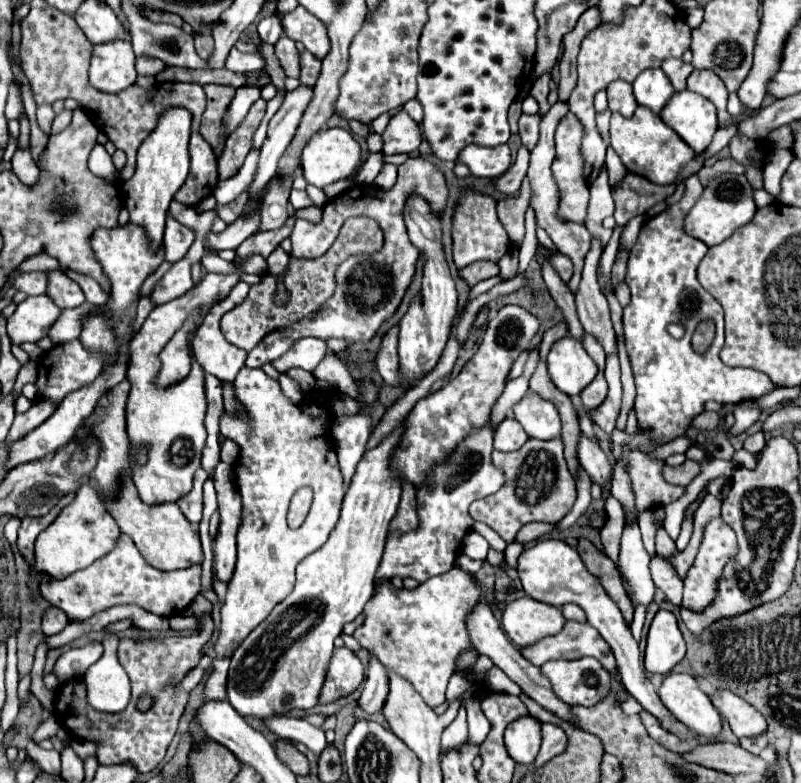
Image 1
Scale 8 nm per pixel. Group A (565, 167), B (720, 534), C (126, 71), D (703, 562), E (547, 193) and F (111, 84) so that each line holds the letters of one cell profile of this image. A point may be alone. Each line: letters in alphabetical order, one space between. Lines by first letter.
A
B D
C F
E

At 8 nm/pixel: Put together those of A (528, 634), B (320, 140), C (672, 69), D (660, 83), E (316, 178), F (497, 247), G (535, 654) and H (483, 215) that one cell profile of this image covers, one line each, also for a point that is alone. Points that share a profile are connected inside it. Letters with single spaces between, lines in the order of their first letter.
A
B E
C
D
F H
G

